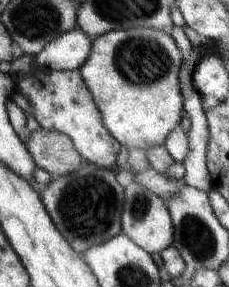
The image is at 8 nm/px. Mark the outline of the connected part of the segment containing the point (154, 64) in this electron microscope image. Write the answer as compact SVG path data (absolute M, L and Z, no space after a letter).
M140 27L115 30L97 36L91 43L90 56L79 68L79 72L94 98L94 104L100 110L108 132L127 149L139 148L146 151L164 144L166 137L179 126L184 112L178 78L183 58L174 39L163 30Z

